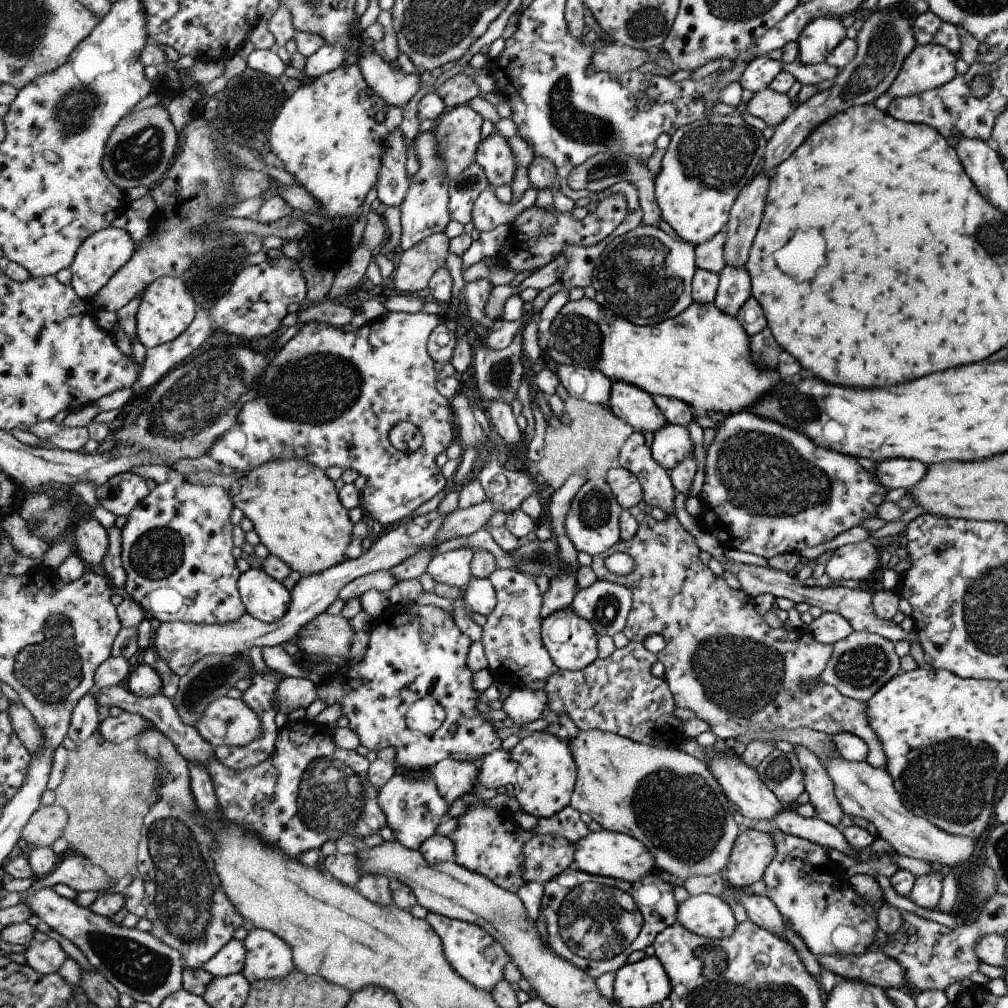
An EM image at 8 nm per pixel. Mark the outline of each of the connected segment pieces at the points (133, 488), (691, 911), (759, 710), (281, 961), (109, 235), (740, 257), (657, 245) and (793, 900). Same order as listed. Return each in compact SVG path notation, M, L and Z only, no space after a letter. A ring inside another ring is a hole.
M140 473L115 474L103 486L96 488L99 504L115 517L128 518L152 493Z
M711 894L689 896L679 902L675 922L687 932L707 939L727 938L736 926L728 904Z
M641 514L638 518L637 531L633 534L633 538L629 540L619 540L615 542L608 550L604 553L594 555L591 558L591 571L597 578L603 581L613 582L625 586L631 592L631 607L629 613L626 617L625 627L623 628L623 636L627 638L628 641L636 641L642 643L645 638L651 634L657 634L663 637L665 641L665 646L656 654L656 660L660 662L665 671L662 677L665 680L665 684L668 686L668 690L673 698L673 704L675 707L690 710L695 714L695 718L705 722L708 725L709 730L715 735L716 739L726 741L728 737L737 736L737 734L743 734L747 730L761 730L761 732L772 732L776 729L786 729L786 730L796 730L803 726L806 729L813 731L820 731L821 733L833 736L841 732L847 732L847 734L853 734L857 736L862 742L867 744L867 758L865 758L865 763L874 768L882 768L885 766L885 756L883 756L883 750L881 750L881 744L873 730L869 728L867 724L867 718L865 718L865 701L857 701L839 694L839 692L833 688L833 686L824 684L821 681L821 672L825 669L826 663L828 662L829 656L831 655L832 646L829 644L821 644L815 642L815 640L810 636L808 632L799 632L797 630L784 630L781 628L769 628L759 612L756 612L754 606L753 598L749 597L743 590L732 590L727 586L723 579L714 576L706 564L703 564L699 560L698 555L700 550L697 548L693 536L683 529L683 526L679 524L674 516L669 514L668 517L661 521L656 521L651 514ZM622 552L631 556L633 562L635 562L635 568L627 574L627 576L617 576L611 574L609 570L605 570L603 560L611 554ZM811 680L817 680L811 688L807 690L799 690L801 684L809 684Z
M252 929L243 944L247 948L245 969L249 983L264 979L285 978L296 970L291 946L273 932Z
M111 226L101 230L85 241L77 252L73 265L70 267L72 270L71 286L80 298L90 302L135 256L136 243L133 242L132 235L125 228Z
M760 171L737 194L729 210L727 223L724 224L724 266L745 268L745 260L749 255L765 206L770 176Z
M641 224L623 236L605 241L605 247L591 272L590 285L595 289L595 303L615 317L644 326L678 316L692 304L690 285L695 270L693 245L670 238L658 227Z
M751 820L745 824L773 838L775 854L763 870L762 881L765 897L777 908L785 928L793 930L814 956L864 954L876 940L877 910L850 888L834 889L830 873L834 866L826 857L825 846L779 832L770 820Z

